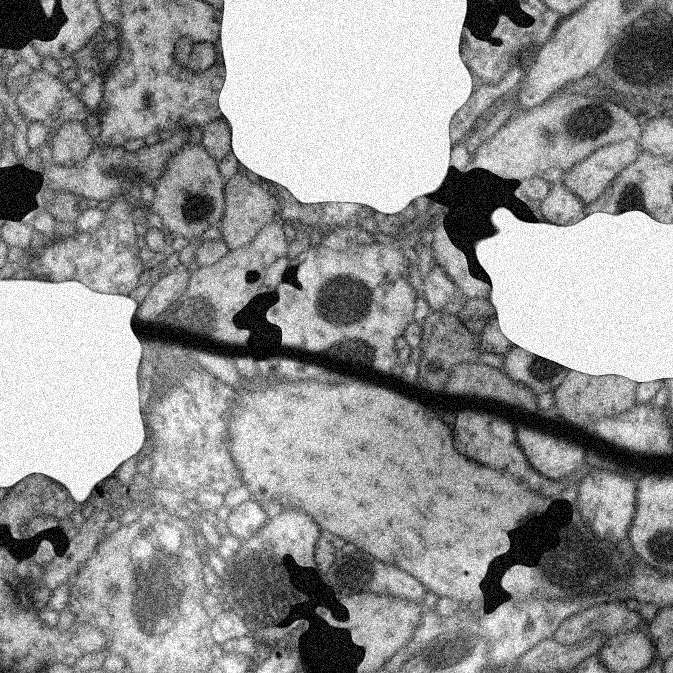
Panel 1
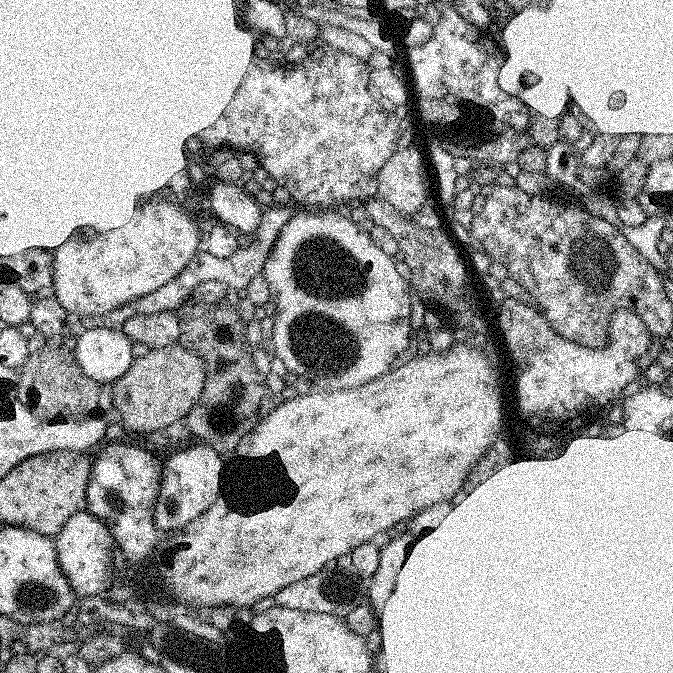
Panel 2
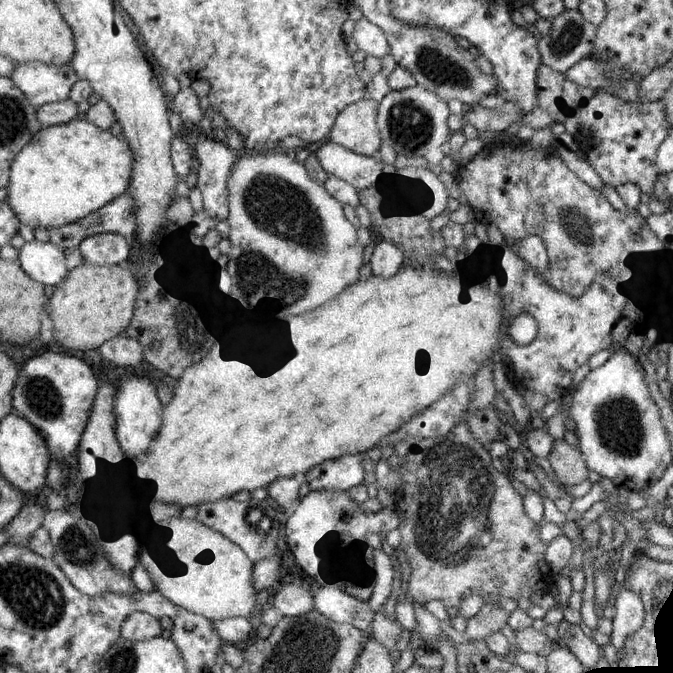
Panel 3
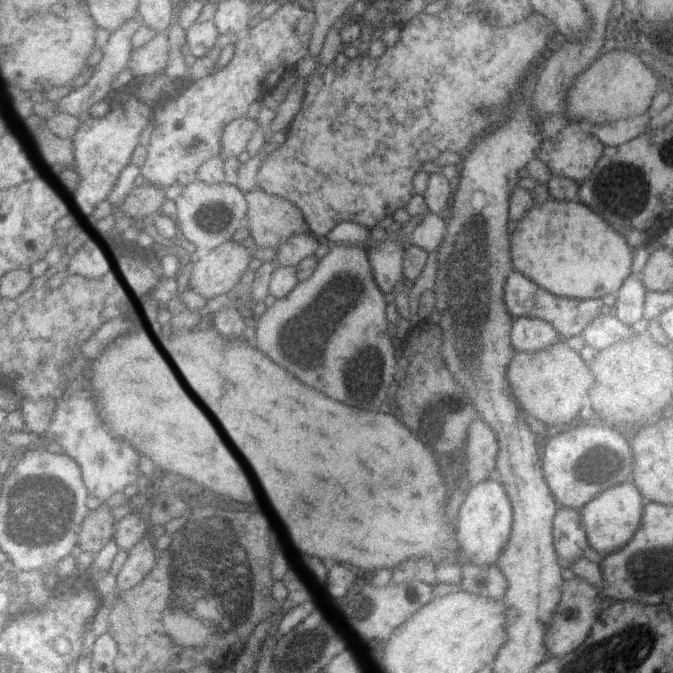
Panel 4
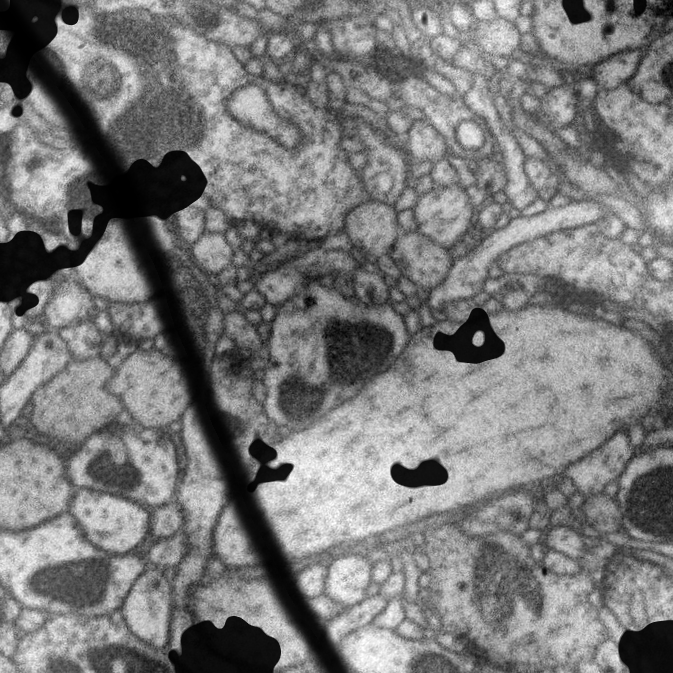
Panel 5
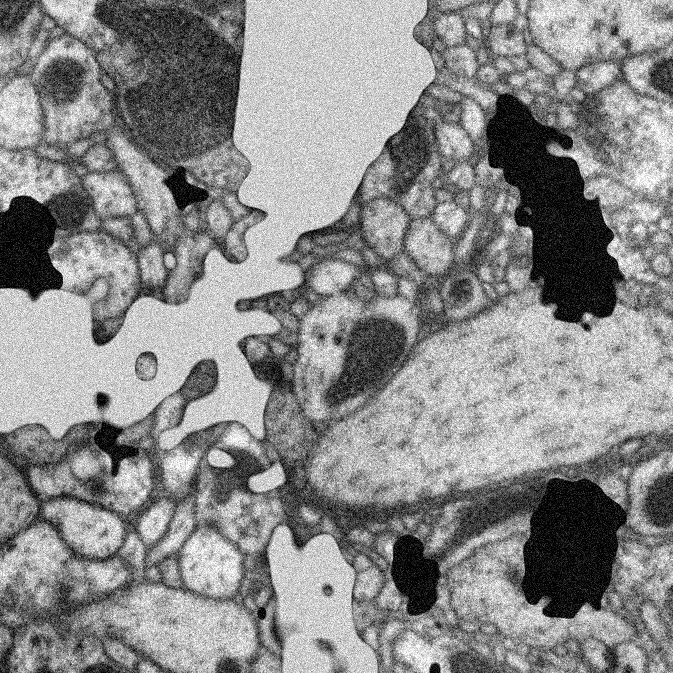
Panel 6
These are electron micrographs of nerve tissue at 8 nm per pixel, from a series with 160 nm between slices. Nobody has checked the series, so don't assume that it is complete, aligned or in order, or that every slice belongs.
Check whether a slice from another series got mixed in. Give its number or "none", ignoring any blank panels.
none

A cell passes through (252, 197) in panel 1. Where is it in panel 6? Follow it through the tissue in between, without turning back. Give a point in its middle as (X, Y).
(384, 223)

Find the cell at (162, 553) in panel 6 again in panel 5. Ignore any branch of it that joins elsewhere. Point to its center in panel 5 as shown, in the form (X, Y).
(165, 554)

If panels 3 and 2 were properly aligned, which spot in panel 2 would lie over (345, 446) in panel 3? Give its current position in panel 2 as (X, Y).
(423, 504)

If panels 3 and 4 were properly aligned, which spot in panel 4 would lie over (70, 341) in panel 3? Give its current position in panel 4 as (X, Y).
(558, 412)

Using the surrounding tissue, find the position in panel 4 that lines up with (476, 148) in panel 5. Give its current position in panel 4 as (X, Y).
(175, 159)

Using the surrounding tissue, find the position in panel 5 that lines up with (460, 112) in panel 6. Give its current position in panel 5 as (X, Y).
(448, 118)

